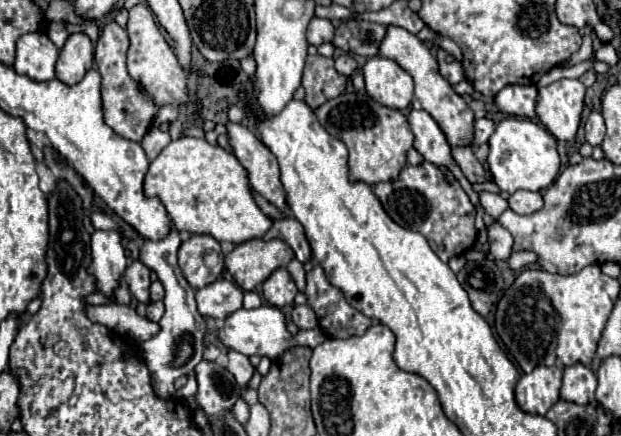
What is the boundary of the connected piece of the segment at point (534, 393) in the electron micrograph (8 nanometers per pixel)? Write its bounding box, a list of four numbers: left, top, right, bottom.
[515,365,561,415]

